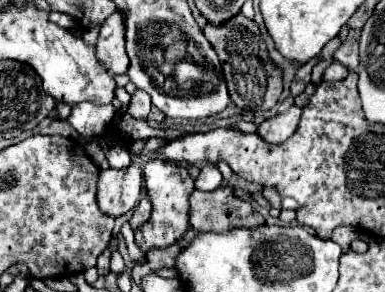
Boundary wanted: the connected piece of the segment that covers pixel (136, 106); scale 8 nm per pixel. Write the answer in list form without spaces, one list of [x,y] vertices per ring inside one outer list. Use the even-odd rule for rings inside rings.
[[[136,89],[132,93],[132,101],[130,101],[126,113],[136,117],[136,119],[146,119],[148,113],[150,113],[150,95],[142,89]]]

